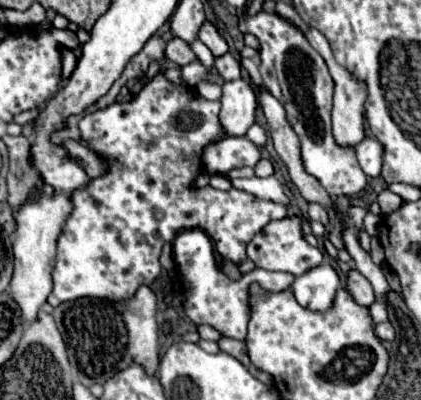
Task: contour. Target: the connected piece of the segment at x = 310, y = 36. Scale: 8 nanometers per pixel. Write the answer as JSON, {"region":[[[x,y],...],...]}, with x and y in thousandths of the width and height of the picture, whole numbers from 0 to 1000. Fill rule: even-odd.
{"region":[[[739,70],[734,80],[729,80],[729,100],[734,100],[734,110],[772,145],[772,155],[777,155],[777,165],[781,165],[781,180],[786,180],[786,190],[791,190],[791,200],[796,200],[796,260],[791,260],[791,340],[796,340],[796,350],[800,350],[800,360],[805,365],[815,365],[815,370],[843,370],[862,345],[867,345],[867,335],[862,335],[862,255],[867,255],[867,215],[857,210],[857,205],[848,205],[819,170],[810,170],[800,155],[796,155],[796,145],[791,145],[791,135],[786,135],[786,120],[781,120],[781,105],[777,105],[777,95],[758,80],[758,75],[748,75],[748,70]]]}

